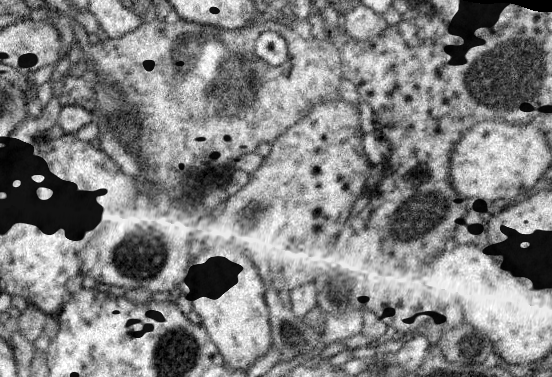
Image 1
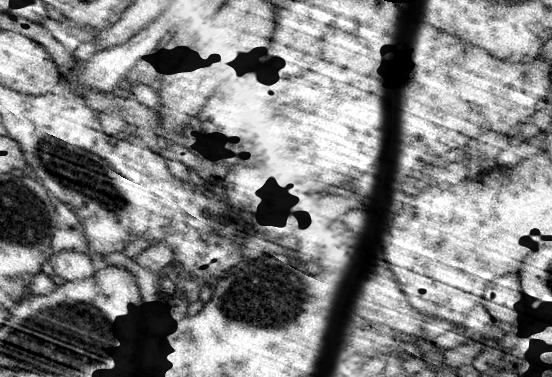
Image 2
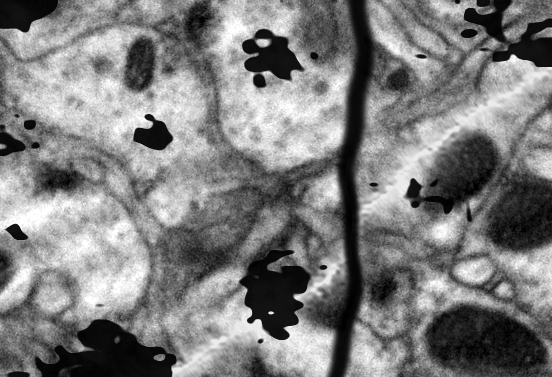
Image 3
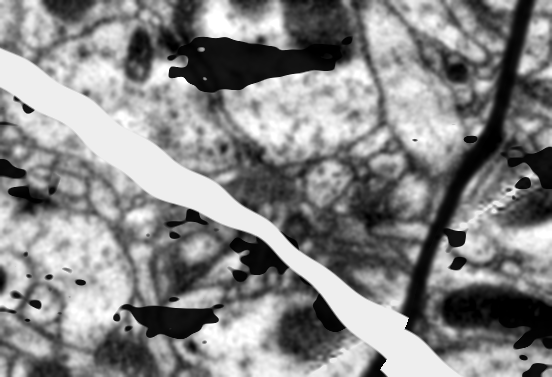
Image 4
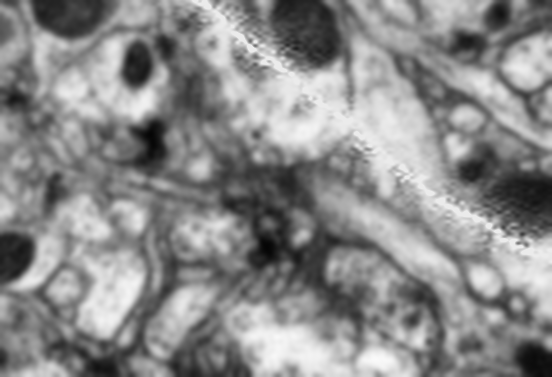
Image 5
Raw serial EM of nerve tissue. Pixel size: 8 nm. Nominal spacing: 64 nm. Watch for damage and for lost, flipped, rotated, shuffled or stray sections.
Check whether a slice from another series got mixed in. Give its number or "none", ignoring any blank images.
1

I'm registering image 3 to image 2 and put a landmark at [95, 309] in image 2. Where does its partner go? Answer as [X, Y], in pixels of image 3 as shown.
[448, 313]

